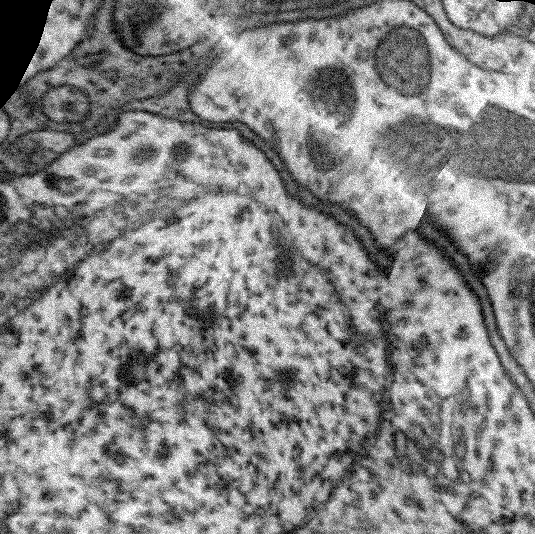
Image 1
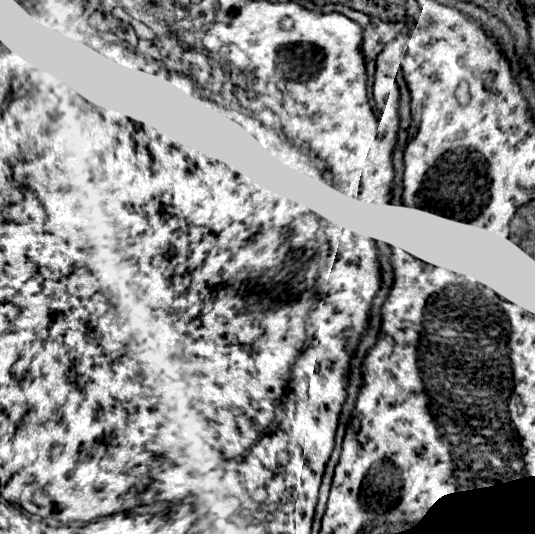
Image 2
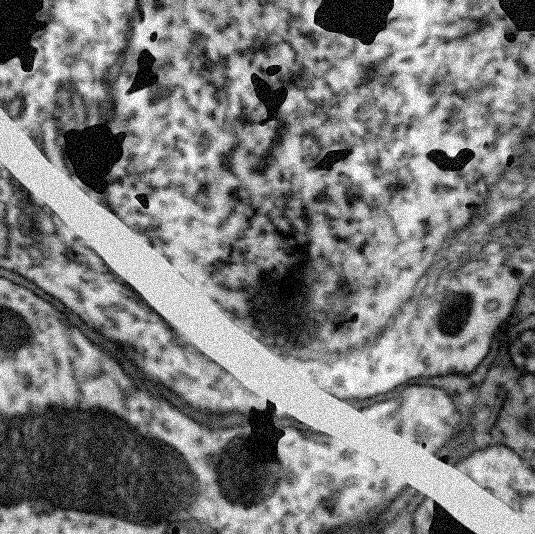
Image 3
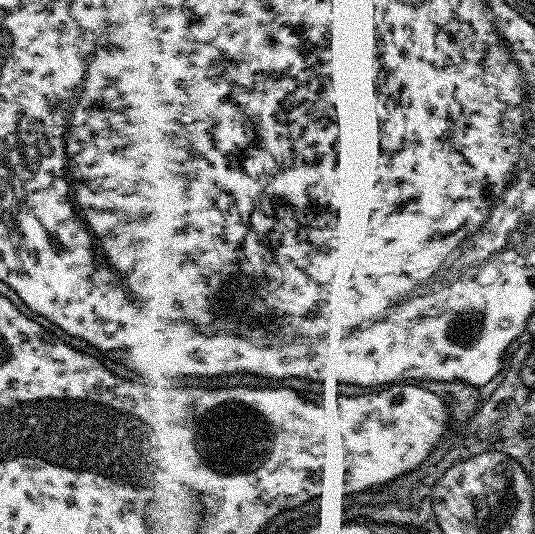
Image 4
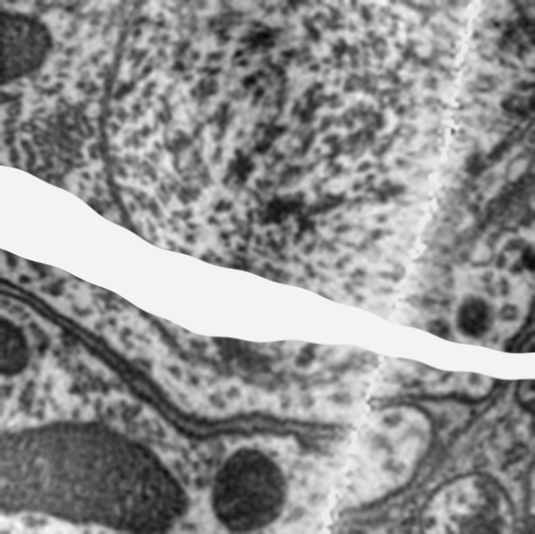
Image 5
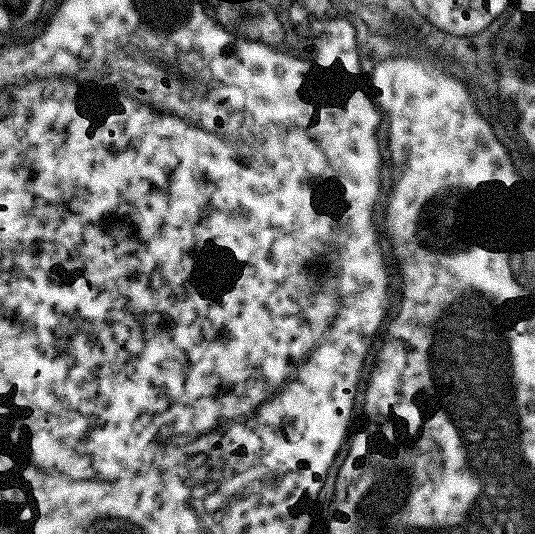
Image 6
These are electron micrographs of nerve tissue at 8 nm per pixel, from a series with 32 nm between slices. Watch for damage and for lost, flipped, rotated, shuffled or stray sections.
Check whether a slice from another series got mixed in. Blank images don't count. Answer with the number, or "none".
none

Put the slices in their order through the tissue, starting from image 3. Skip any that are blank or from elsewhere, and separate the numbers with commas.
3, 2, 4, 5, 1, 6

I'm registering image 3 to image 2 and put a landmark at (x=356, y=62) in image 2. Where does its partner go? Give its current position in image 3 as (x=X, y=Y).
(x=440, y=365)

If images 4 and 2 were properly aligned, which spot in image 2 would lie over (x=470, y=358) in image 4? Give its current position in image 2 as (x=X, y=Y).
(x=333, y=47)

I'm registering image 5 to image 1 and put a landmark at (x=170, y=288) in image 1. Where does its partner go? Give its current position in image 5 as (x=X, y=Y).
(x=335, y=215)

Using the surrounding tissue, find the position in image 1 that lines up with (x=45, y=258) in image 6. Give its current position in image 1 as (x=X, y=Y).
(x=130, y=451)

